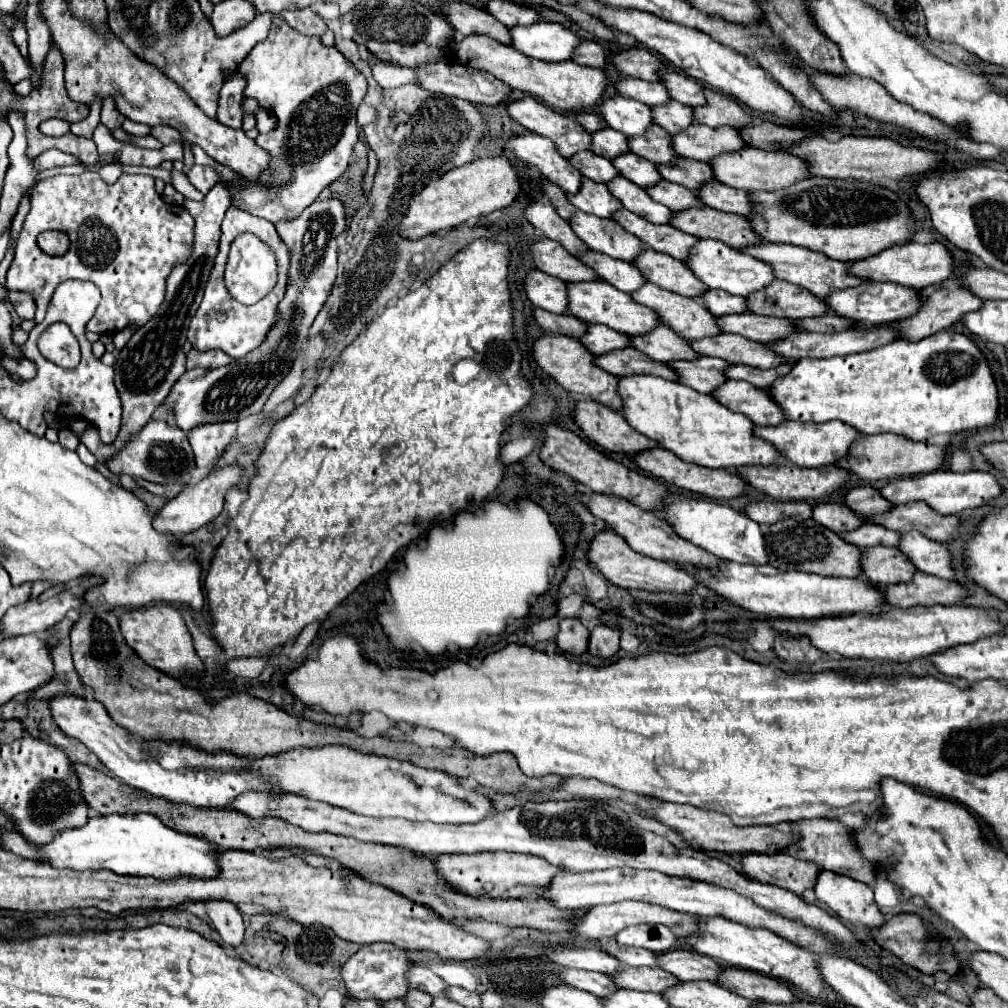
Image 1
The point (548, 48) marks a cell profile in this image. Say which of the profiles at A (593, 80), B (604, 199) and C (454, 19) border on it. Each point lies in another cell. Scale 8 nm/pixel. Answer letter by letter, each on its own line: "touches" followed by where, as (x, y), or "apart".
A: touches (536, 58)
B: apart
C: touches (509, 35)

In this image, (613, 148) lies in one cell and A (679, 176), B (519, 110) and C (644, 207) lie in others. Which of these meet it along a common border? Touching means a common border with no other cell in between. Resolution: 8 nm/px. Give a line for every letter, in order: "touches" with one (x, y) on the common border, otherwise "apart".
A: apart
B: touches (590, 141)
C: apart

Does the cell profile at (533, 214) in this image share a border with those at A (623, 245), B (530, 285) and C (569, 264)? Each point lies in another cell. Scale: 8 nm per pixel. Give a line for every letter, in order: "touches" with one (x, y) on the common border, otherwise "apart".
A: touches (577, 236)
B: apart
C: touches (560, 244)

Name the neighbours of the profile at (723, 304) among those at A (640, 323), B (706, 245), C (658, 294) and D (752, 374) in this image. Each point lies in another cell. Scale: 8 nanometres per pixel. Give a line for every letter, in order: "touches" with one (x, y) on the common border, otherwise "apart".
A: apart
B: touches (726, 292)
C: touches (706, 308)
D: apart

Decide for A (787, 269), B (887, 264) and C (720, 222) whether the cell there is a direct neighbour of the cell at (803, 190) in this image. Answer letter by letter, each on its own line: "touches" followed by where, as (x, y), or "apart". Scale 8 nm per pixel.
A: touches (807, 249)
B: touches (880, 252)
C: touches (752, 229)

